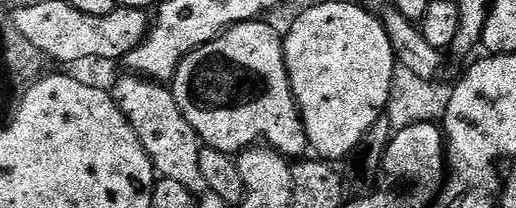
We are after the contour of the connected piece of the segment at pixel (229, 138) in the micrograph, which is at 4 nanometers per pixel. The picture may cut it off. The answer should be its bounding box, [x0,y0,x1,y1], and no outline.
[171,23,309,158]

